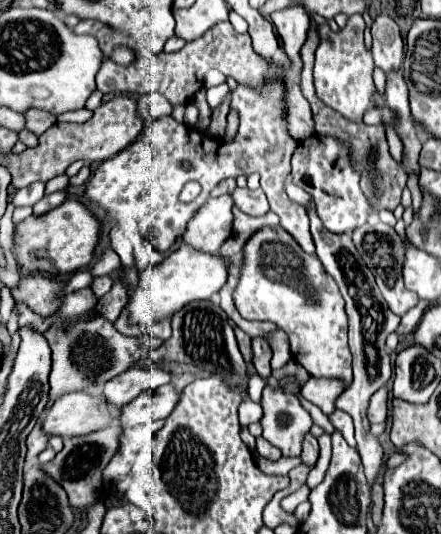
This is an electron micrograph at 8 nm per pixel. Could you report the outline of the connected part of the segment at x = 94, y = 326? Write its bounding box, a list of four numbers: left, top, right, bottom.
[45,317,163,401]

